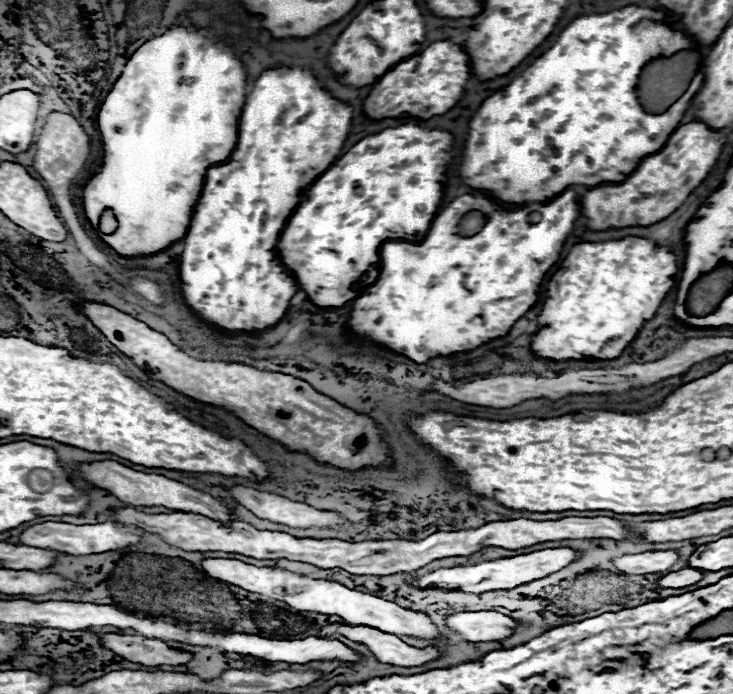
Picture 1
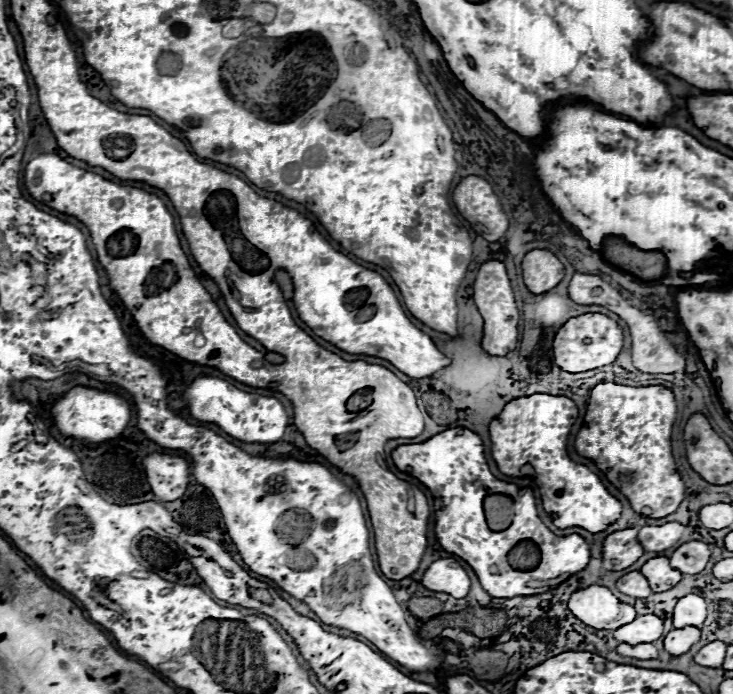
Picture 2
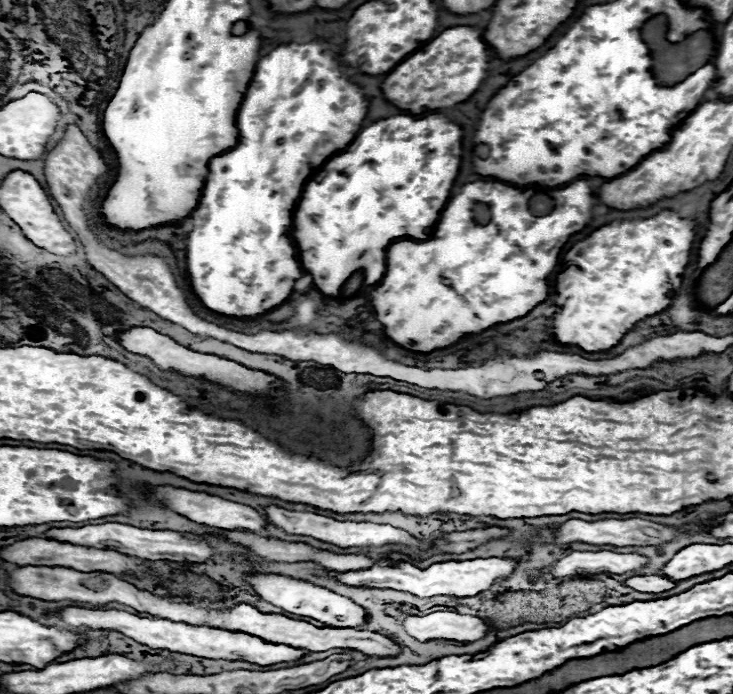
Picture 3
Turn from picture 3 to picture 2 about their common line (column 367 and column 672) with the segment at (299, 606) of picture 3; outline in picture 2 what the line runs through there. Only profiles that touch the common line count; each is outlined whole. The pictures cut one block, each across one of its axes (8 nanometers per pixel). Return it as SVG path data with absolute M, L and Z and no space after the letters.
M686 594L674 606L672 624L674 624L674 628L684 628L684 626L700 628L704 618L706 618L706 602L704 602L704 598L698 596L698 594Z

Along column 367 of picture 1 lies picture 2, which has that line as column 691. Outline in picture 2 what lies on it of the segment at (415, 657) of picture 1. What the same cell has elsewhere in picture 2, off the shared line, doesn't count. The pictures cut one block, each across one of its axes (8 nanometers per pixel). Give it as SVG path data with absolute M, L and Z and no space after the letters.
M698 628L672 630L664 638L664 650L670 652L672 656L680 656L680 654L688 652L692 648L692 644L698 642L698 638L700 638L700 630Z

